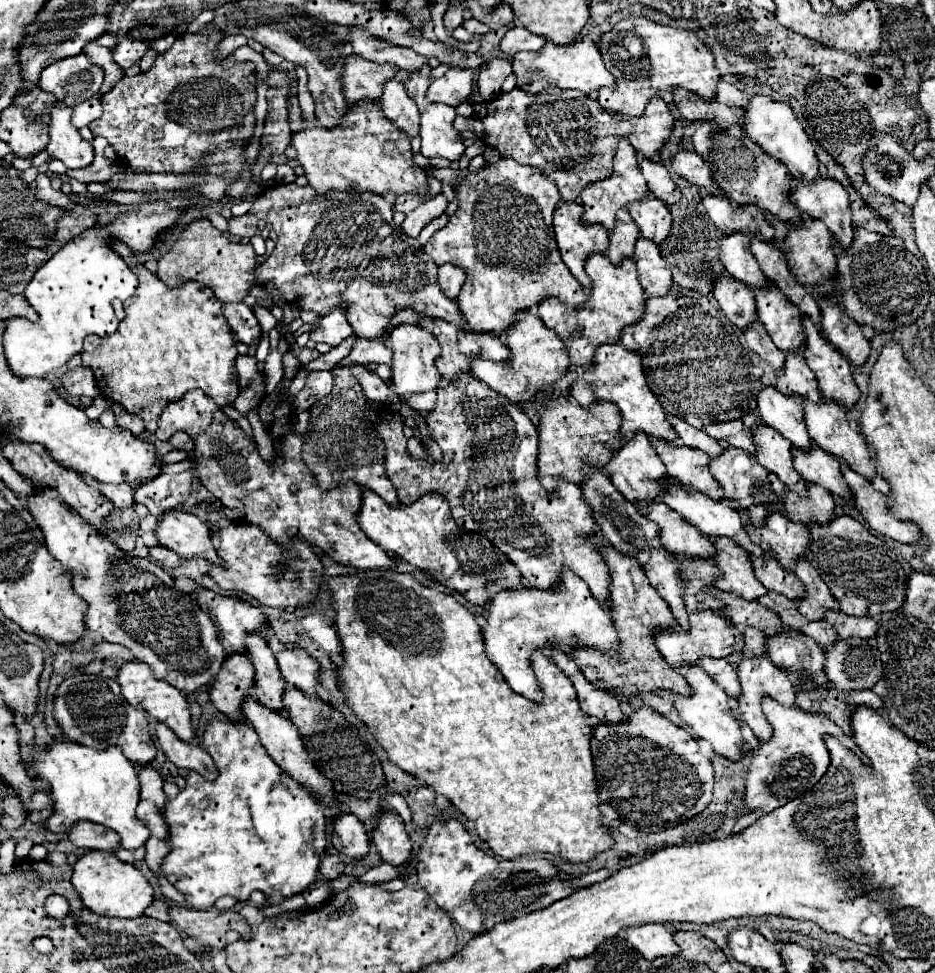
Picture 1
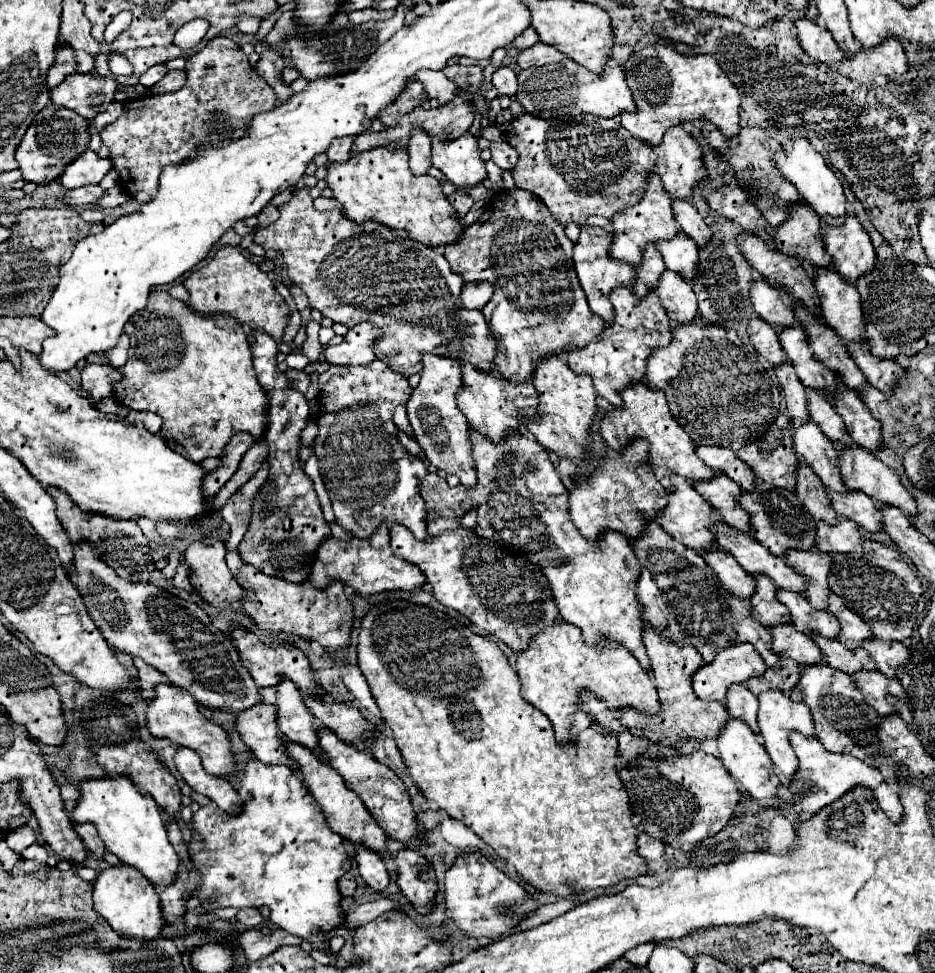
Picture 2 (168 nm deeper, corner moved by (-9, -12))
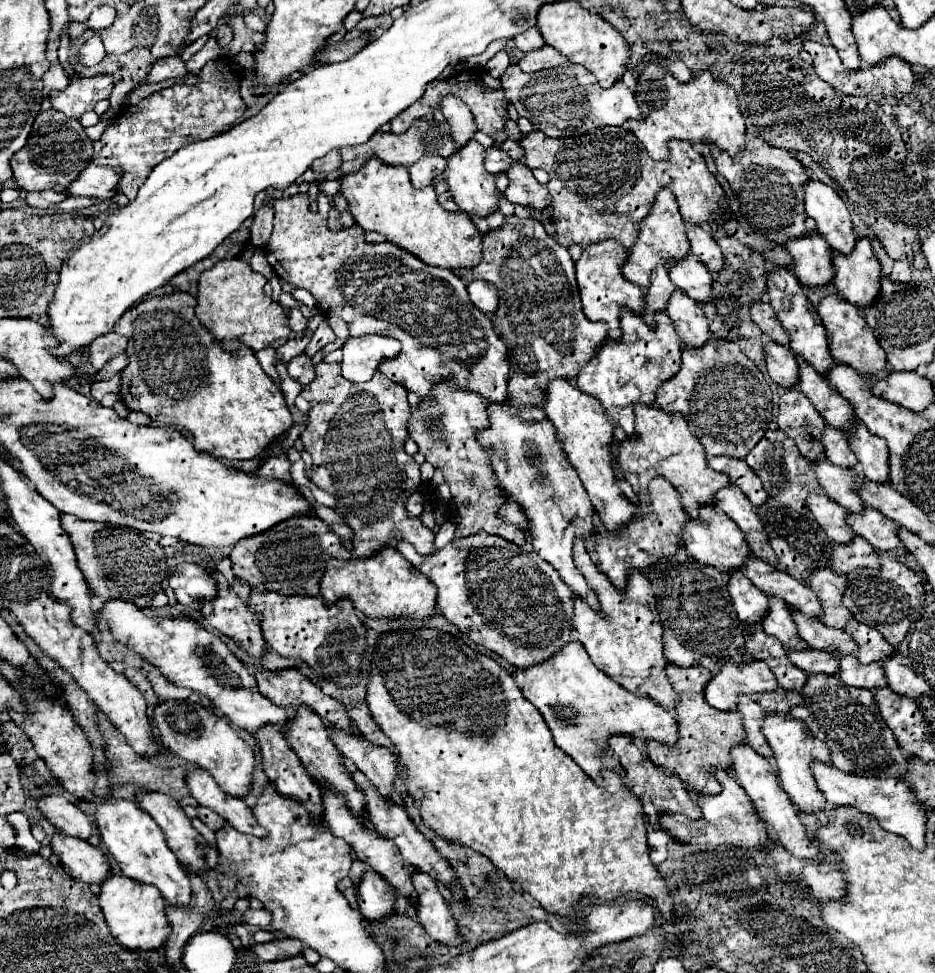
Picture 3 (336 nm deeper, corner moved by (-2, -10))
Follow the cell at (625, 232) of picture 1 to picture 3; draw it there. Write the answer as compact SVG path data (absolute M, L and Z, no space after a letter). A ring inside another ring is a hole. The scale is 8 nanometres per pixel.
M657 266L651 272L651 284L645 288L645 312L641 314L641 318L645 322L651 320L653 312L661 312L665 302L667 302L667 294L671 294L671 290L675 288L675 284L669 280L669 274L665 270L665 266Z

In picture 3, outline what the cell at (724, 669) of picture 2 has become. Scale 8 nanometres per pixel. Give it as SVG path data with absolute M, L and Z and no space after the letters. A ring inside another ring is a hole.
M751 660L743 664L725 662L721 670L707 682L705 700L717 710L735 710L735 698L739 694L777 690L775 676L761 660Z

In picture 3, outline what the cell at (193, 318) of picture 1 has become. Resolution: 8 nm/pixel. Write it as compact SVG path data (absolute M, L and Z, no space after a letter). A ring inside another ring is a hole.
M173 292L173 294L165 294L165 296L151 296L151 298L145 298L143 302L135 304L131 310L127 310L127 314L123 314L123 318L115 324L115 332L127 336L127 340L129 340L127 350L125 350L127 356L129 356L129 366L121 372L121 392L119 392L121 400L123 400L123 404L127 408L149 414L153 418L153 422L157 422L157 424L167 424L167 426L181 428L185 434L189 434L193 438L193 446L195 446L197 452L207 452L207 454L211 454L213 458L219 458L225 464L233 462L233 460L255 458L255 456L259 456L267 448L267 442L273 442L275 438L279 438L279 434L285 434L293 426L291 412L287 410L287 404L285 404L281 388L263 372L263 368L257 362L257 358L253 356L253 352L245 344L241 344L237 348L237 352L223 350L221 342L195 318L193 302L197 302L197 300L191 294L187 294L187 292Z

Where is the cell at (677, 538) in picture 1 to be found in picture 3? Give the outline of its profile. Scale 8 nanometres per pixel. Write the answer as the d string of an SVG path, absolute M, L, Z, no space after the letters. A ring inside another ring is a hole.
M731 570L729 572L729 582L727 582L727 592L731 596L731 602L735 606L735 612L741 622L747 626L761 622L761 618L767 614L767 596L755 590L751 582L747 582L745 574L741 570Z

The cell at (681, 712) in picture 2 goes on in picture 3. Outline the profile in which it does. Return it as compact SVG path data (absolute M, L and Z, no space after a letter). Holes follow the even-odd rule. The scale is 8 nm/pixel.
M667 664L665 674L667 674L673 690L679 694L679 702L673 710L677 726L679 726L679 738L677 738L675 746L667 746L667 744L661 744L657 740L651 740L651 742L645 740L643 750L647 752L651 762L677 774L693 790L703 792L703 794L717 794L721 790L721 786L713 778L711 770L713 768L725 768L727 770L731 766L729 746L735 742L745 742L745 734L743 734L743 726L741 726L741 714L737 710L721 712L721 710L707 706L707 702L703 702L703 686L705 686L707 678L711 678L711 672L707 668L703 668L703 666L683 668L683 666Z

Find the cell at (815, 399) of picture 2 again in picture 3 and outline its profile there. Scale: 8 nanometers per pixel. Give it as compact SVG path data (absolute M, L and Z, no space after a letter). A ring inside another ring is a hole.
M827 424L821 432L821 442L825 448L825 456L831 458L831 462L835 462L837 466L855 466L857 464L857 458L855 458L853 450L849 448L843 430L837 430Z

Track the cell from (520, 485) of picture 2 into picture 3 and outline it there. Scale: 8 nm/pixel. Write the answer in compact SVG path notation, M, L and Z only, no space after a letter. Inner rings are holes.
M575 538L573 544L573 560L579 572L585 576L587 584L597 594L601 604L599 610L593 610L585 598L573 596L573 628L577 630L577 640L585 646L593 664L617 680L621 686L635 694L645 694L665 706L667 710L675 708L679 700L667 676L663 674L663 666L667 660L663 658L663 640L659 630L659 616L655 614L655 594L651 590L649 580L639 574L639 570L629 570L625 590L619 590L605 578L605 574L593 564L591 556L581 538Z

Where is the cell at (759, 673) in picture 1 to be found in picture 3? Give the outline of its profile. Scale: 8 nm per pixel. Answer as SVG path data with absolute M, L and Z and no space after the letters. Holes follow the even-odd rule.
M765 712L763 718L763 726L761 732L767 738L767 744L773 750L773 758L777 762L779 768L779 780L783 790L789 794L789 798L793 800L793 804L799 806L799 810L803 812L817 812L817 810L825 810L825 798L823 794L819 794L819 788L815 786L815 780L811 778L811 770L809 770L809 760L811 758L819 758L823 762L831 762L829 760L829 750L827 746L823 746L823 742L819 742L809 730L807 726L793 718L791 714L777 714L777 712Z

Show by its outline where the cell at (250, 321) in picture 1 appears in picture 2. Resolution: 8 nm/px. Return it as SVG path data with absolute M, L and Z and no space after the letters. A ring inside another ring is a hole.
M254 330L256 342L252 344L254 368L260 380L260 386L270 398L270 424L266 432L268 444L268 482L274 482L276 490L264 496L254 496L252 500L252 520L250 528L244 534L244 540L238 548L244 564L252 564L268 576L278 576L294 584L306 582L310 574L310 564L318 552L318 544L330 534L330 524L322 516L320 500L316 496L312 480L300 466L300 432L304 430L310 412L308 400L304 394L296 392L285 374L277 368L277 343L264 332Z

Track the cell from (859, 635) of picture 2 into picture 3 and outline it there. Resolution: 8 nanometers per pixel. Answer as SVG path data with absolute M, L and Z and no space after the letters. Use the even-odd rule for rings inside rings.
M855 618L847 620L845 630L853 636L853 640L857 644L855 656L857 656L859 662L871 664L871 662L883 660L887 654L893 654L893 646L887 644L885 638L877 630L869 628L869 626L861 624L861 622L857 622Z

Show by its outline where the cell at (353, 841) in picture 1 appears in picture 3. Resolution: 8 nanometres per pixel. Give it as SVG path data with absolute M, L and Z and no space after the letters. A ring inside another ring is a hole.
M365 870L357 886L359 912L367 920L381 920L395 912L393 886L375 870Z

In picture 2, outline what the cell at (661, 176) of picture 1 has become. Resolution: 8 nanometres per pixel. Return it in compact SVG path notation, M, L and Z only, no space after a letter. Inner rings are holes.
M674 200L674 214L676 214L676 222L680 224L682 232L686 236L690 236L698 246L706 246L710 244L710 230L704 224L702 216L698 214L698 210L688 202L688 200Z

